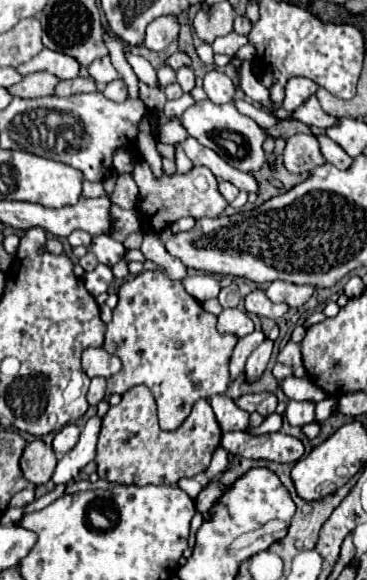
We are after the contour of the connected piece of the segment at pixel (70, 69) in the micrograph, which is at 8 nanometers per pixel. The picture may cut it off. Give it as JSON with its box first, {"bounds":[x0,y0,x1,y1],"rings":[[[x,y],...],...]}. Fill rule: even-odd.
{"bounds":[17,49,81,79],"rings":[[[43,49],[31,61],[19,65],[17,71],[21,75],[37,73],[37,71],[49,71],[49,73],[57,75],[59,79],[75,79],[79,75],[79,67],[81,65],[75,61],[75,57],[67,57],[65,53],[51,51],[51,49]]]}

